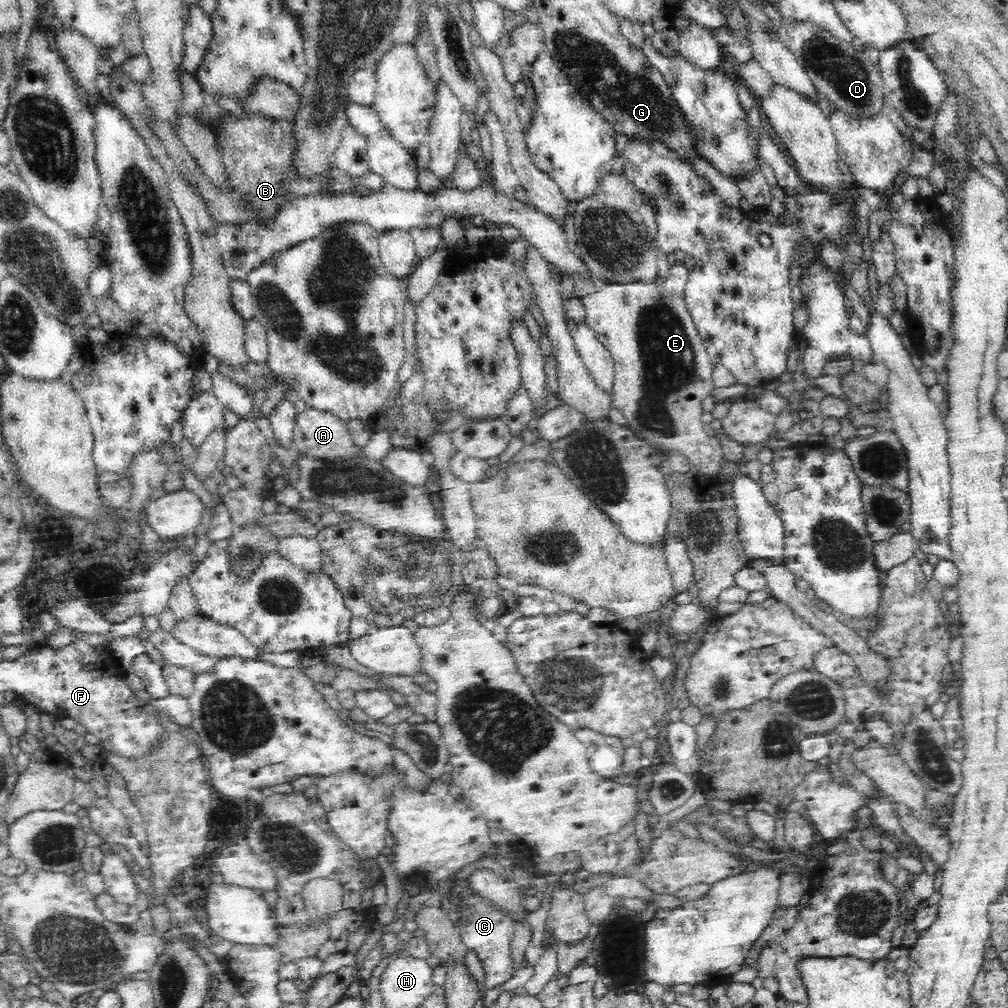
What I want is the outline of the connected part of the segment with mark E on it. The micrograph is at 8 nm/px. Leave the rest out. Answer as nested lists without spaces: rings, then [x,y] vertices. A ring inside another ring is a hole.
[[[657,281],[652,284],[648,284],[646,282],[630,282],[630,284],[608,283],[608,288],[606,288],[606,290],[583,296],[581,301],[585,308],[584,323],[596,333],[600,343],[610,351],[610,353],[612,353],[612,357],[614,357],[616,376],[614,376],[613,407],[622,411],[626,427],[634,431],[634,434],[638,435],[641,439],[646,439],[656,447],[660,448],[662,454],[673,450],[674,452],[679,452],[682,456],[685,456],[689,460],[689,465],[695,470],[695,473],[698,476],[716,478],[718,474],[722,474],[722,472],[727,468],[725,458],[723,457],[723,448],[720,448],[720,446],[710,446],[706,444],[710,437],[706,435],[706,432],[702,428],[703,423],[700,421],[700,416],[704,412],[702,411],[702,400],[712,394],[714,388],[716,388],[712,380],[714,364],[702,343],[702,338],[696,328],[696,323],[687,309],[684,299],[671,296],[671,294],[662,287],[661,281]]]

